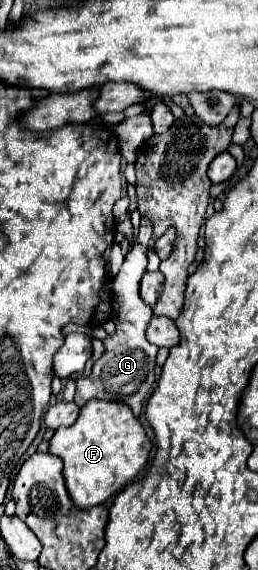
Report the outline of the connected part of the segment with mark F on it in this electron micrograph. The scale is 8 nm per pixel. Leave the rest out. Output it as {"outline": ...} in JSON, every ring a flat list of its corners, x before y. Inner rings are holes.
{"outline":[[107,400,87,402,81,408,77,422,57,428,49,444,49,452,63,460,67,490,79,508,91,508,115,496,117,490,129,484,145,468,153,448,131,408]]}

